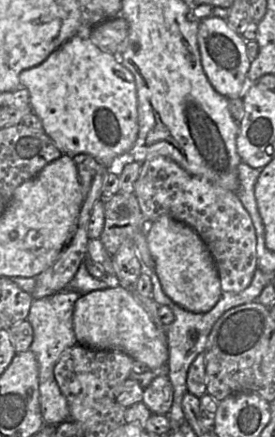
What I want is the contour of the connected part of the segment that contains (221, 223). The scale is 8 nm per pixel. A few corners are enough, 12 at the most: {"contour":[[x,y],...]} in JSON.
{"contour":[[158,156],[134,193],[148,222],[197,232],[222,292],[257,270],[257,238],[235,192]]}

